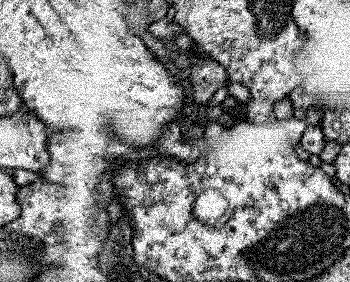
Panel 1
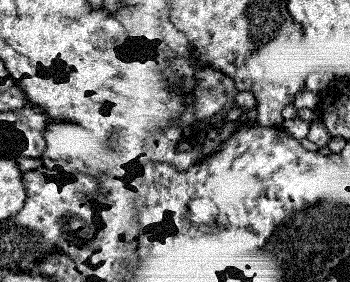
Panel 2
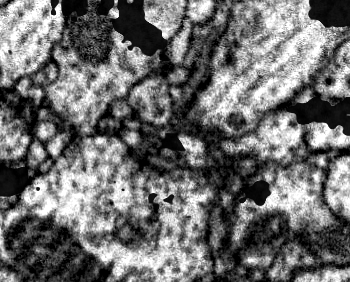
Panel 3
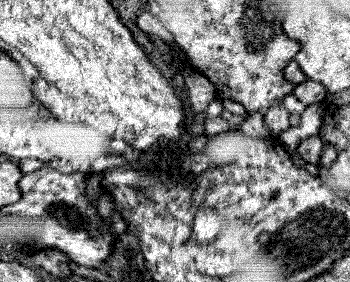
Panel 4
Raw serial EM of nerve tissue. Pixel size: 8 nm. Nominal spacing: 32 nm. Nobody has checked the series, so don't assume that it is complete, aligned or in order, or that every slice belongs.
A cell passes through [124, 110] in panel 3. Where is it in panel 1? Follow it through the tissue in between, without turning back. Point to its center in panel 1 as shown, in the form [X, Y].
[239, 92]

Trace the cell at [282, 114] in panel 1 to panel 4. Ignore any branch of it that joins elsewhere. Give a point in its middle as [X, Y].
[278, 119]

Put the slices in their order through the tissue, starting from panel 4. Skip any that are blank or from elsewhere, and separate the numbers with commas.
4, 1, 2, 3

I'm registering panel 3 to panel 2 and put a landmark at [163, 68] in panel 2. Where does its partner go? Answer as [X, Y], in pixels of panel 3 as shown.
[190, 77]

